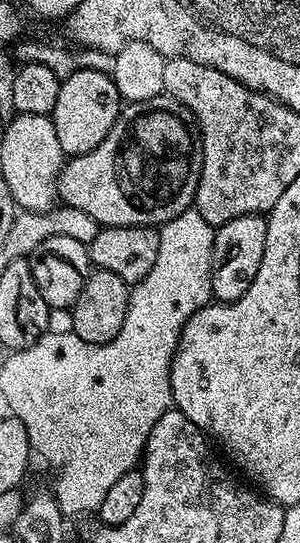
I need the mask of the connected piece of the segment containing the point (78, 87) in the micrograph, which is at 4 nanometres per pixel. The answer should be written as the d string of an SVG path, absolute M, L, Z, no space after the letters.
M76 70L71 76L62 78L59 100L55 100L51 117L65 154L76 156L91 152L91 148L99 148L122 109L123 99L112 73L104 70Z

